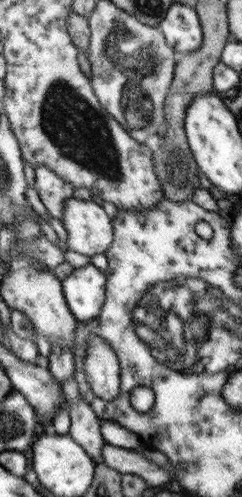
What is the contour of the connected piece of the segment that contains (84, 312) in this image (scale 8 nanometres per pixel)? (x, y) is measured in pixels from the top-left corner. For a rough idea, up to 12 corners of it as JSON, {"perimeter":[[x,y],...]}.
{"perimeter":[[104,268],[75,269],[62,282],[78,321],[100,316],[106,298]]}

